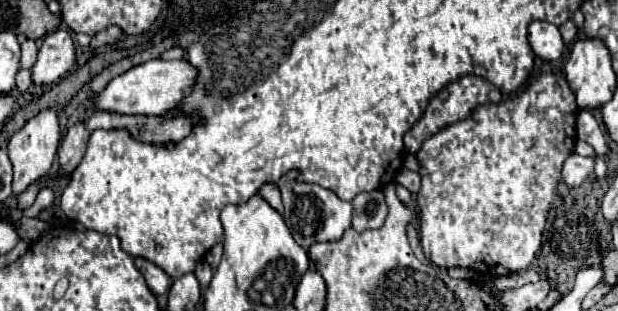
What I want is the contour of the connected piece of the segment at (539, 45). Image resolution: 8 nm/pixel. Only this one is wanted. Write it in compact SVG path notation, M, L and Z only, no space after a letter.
M534 21L528 27L528 41L532 45L532 51L544 61L560 59L564 49L564 41L560 37L558 27L546 21Z

